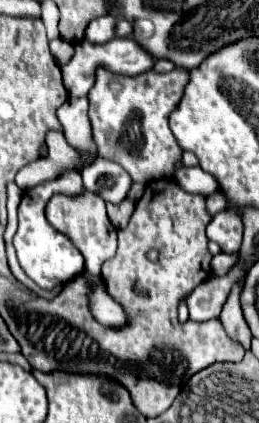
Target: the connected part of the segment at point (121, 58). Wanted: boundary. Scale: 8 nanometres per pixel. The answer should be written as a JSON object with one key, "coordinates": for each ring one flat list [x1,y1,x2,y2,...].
{"coordinates":[[114,38,100,46,82,40,76,44,76,52,70,58,70,62,62,66,62,78,68,94,72,98,80,98,80,96,86,96,94,86,94,72,98,68,106,68,108,72,114,72,118,76,136,76,150,70,152,64,154,64,154,58,148,52,144,52,132,38]]}

